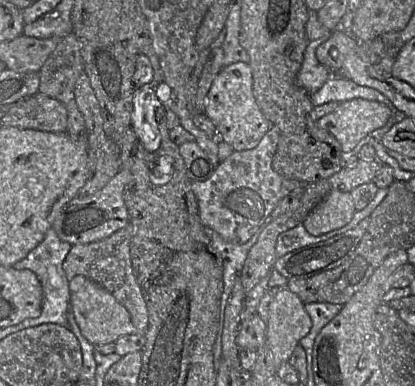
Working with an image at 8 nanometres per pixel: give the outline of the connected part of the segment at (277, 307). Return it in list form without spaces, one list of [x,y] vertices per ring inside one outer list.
[[[281,288],[269,305],[267,345],[276,368],[288,362],[299,341],[308,334],[312,321],[299,296]]]

